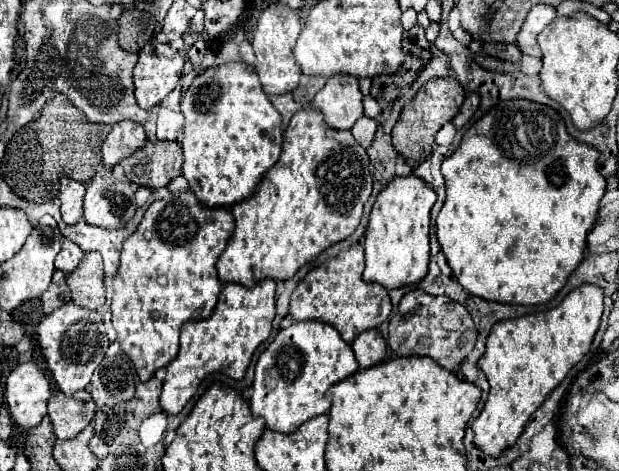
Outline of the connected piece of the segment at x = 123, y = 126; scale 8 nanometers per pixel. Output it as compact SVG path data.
M124 120L114 124L110 134L102 144L102 160L106 166L116 166L122 158L128 158L146 142L146 132L142 124Z

